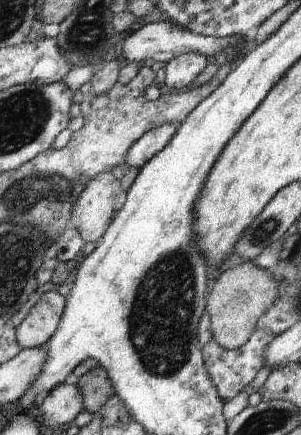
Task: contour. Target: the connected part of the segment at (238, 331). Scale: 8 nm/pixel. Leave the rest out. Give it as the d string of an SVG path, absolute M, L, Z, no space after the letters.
M242 262L223 271L205 298L212 338L228 350L240 347L255 330L259 317L268 311L277 296L277 281L252 262Z

